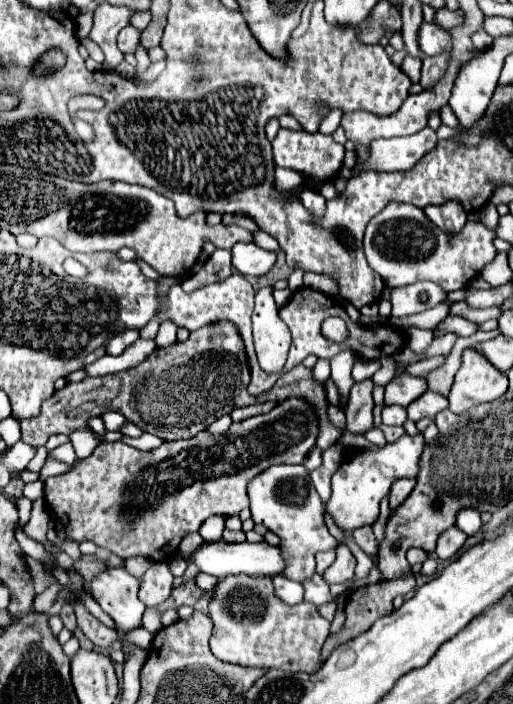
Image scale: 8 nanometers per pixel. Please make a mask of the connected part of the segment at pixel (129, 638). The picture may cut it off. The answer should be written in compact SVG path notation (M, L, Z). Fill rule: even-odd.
M139 627L130 631L124 638L128 643L134 643L144 649L148 649L151 646L153 635L144 627Z

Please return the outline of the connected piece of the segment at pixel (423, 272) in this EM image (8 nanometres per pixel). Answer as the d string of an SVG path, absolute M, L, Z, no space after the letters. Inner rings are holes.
M392 202L384 212L376 214L364 236L364 250L372 270L376 270L388 286L406 286L416 280L432 280L446 292L462 290L472 282L480 270L494 260L496 232L482 222L466 222L458 236L440 232L436 224L424 216L424 210L414 204Z

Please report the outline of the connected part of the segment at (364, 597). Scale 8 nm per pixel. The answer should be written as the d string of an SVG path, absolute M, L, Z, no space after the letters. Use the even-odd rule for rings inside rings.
M410 576L410 578L404 578L404 580L382 580L382 582L376 582L376 584L368 584L364 588L358 588L350 594L348 602L346 602L346 622L344 622L344 628L336 634L330 634L328 640L324 642L324 648L322 648L322 656L328 658L330 652L338 646L338 644L344 644L346 640L352 640L356 638L358 634L366 632L378 618L390 614L394 608L392 608L392 600L398 596L398 594L408 594L410 590L416 588L416 578Z

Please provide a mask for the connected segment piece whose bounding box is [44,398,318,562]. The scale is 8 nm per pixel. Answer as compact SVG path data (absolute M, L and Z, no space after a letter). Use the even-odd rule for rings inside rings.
M288 398L274 406L272 412L252 416L236 422L226 434L200 432L190 440L164 442L160 448L142 452L124 442L108 442L96 446L86 458L78 460L74 470L48 478L44 482L46 504L62 524L66 538L74 542L90 540L100 548L108 548L120 558L146 556L156 562L164 562L178 552L178 544L186 534L198 532L200 524L212 514L238 516L248 508L246 484L256 474L272 464L302 464L318 436L318 420L312 408L300 398Z

